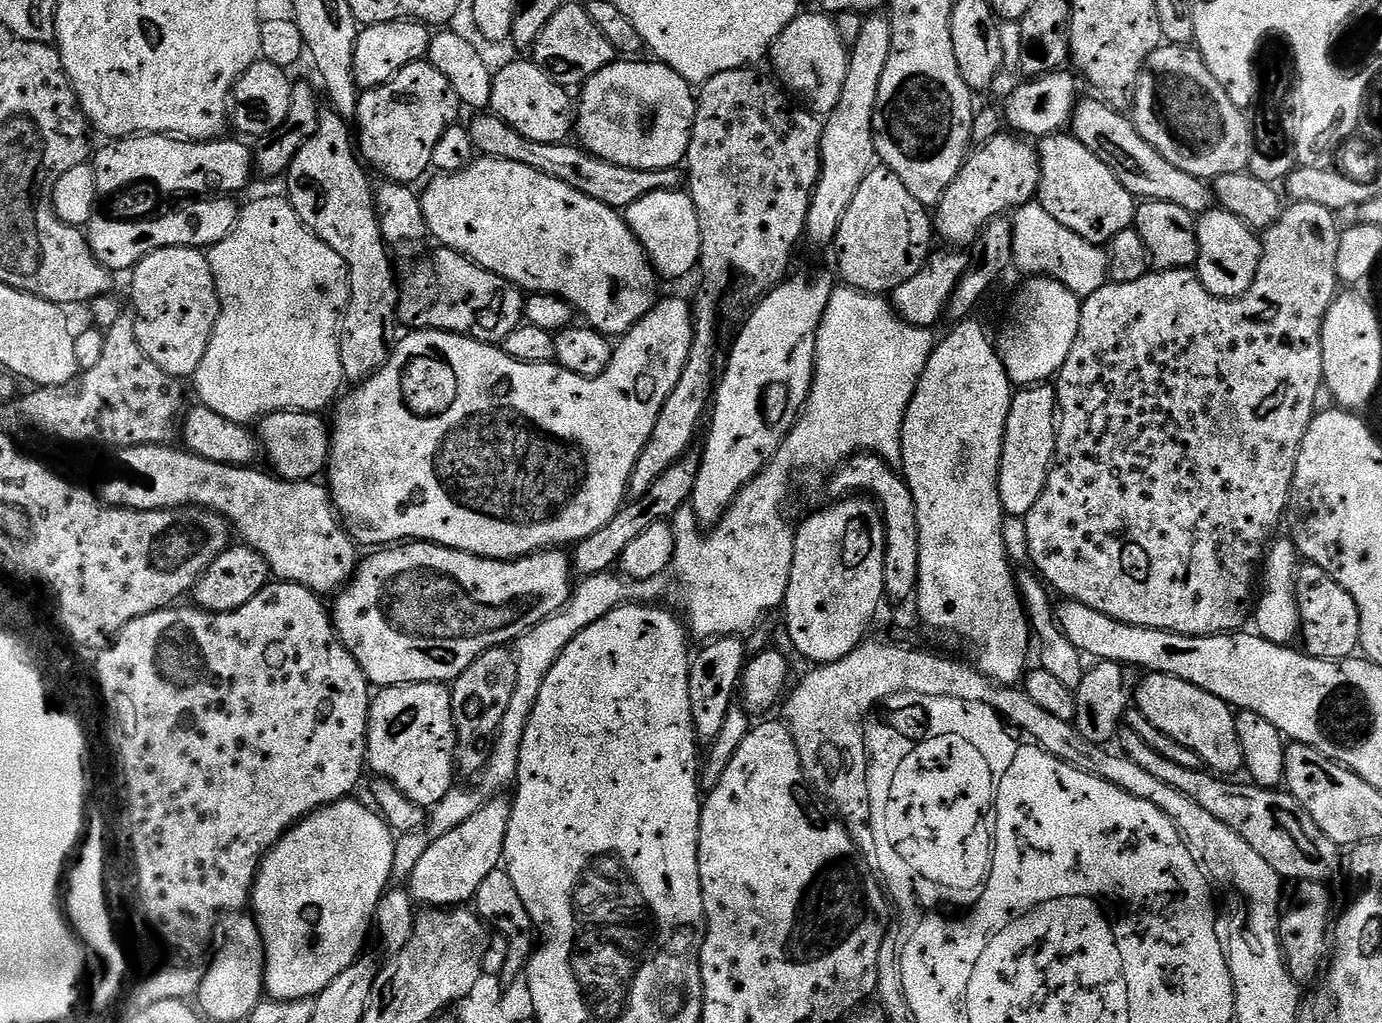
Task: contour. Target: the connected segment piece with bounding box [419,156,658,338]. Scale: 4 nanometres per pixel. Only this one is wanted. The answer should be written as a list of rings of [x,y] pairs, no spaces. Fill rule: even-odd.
[[[480,156],[456,172],[433,175],[424,186],[424,192],[421,191],[419,193],[420,205],[422,206],[424,221],[428,227],[428,236],[431,239],[436,239],[435,243],[437,245],[454,250],[458,254],[465,256],[467,260],[474,261],[478,266],[482,266],[486,270],[506,278],[525,293],[561,296],[572,305],[579,315],[581,312],[588,319],[585,321],[591,327],[595,328],[597,332],[604,333],[607,337],[619,338],[623,336],[658,303],[658,295],[656,296],[658,273],[652,267],[652,263],[648,261],[648,255],[645,254],[644,248],[638,242],[638,238],[634,238],[634,234],[630,230],[628,223],[624,221],[623,215],[617,209],[606,206],[602,202],[594,202],[594,198],[574,190],[574,186],[566,186],[566,182],[558,182],[558,178],[550,178],[550,174],[542,174],[538,170],[530,170],[530,166],[522,166],[522,162],[506,162],[493,156]]]

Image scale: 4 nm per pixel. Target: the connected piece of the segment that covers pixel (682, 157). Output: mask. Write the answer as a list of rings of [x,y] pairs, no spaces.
[[[620,58],[607,64],[579,89],[578,115],[574,120],[574,132],[585,152],[618,166],[630,166],[638,170],[675,168],[685,163],[688,143],[692,137],[692,123],[696,117],[696,101],[693,85],[680,77],[665,64],[643,64],[640,58]]]

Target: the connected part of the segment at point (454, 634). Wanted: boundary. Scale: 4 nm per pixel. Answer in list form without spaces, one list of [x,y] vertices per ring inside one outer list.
[[[404,542],[399,546],[388,546],[383,550],[376,550],[373,556],[368,556],[359,561],[356,571],[352,573],[352,579],[340,589],[335,597],[336,605],[331,605],[330,615],[340,641],[346,646],[346,650],[360,663],[360,669],[368,679],[369,685],[377,689],[392,688],[396,684],[442,684],[451,682],[470,666],[470,662],[478,659],[483,652],[491,648],[511,645],[520,639],[521,634],[528,632],[538,622],[550,618],[567,604],[572,596],[574,587],[574,569],[569,553],[564,550],[545,550],[531,552],[529,556],[519,556],[517,560],[491,560],[475,556],[462,550],[444,548],[441,544],[427,542]]]

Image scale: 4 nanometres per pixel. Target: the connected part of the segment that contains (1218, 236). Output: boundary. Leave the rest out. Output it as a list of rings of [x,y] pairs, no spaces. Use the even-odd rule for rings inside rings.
[[[1213,206],[1196,216],[1196,237],[1198,258],[1194,271],[1200,277],[1204,289],[1223,300],[1235,300],[1237,296],[1246,294],[1258,274],[1261,237],[1246,222],[1219,206]]]

